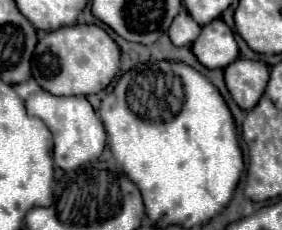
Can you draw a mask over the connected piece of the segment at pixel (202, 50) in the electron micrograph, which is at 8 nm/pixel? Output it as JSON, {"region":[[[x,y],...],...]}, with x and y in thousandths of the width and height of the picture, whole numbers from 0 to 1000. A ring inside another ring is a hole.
{"region":[[[755,83],[720,109],[677,222],[734,300],[798,300],[798,283],[833,265],[848,239],[826,135],[791,100],[791,83]]]}

